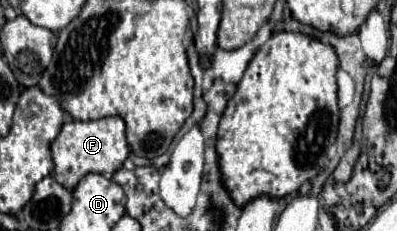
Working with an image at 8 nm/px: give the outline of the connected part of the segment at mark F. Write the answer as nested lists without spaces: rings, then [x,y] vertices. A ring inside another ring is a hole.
[[[104,117],[98,121],[70,121],[62,125],[60,135],[52,141],[52,159],[54,159],[54,179],[72,191],[78,181],[88,173],[116,173],[130,149],[124,135],[122,117]]]

